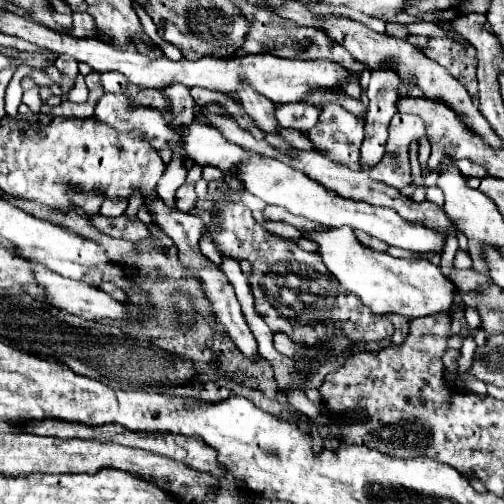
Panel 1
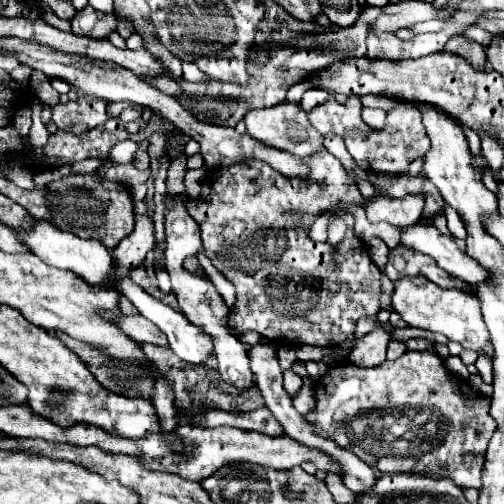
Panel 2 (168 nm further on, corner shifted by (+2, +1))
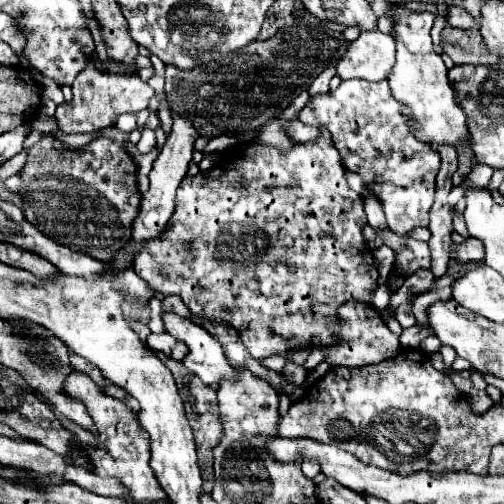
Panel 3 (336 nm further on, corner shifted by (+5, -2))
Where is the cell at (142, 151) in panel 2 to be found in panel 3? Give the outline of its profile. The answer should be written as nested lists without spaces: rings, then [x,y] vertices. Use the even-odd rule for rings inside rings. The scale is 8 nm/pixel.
[[[144,128],[142,131],[142,137],[140,138],[139,142],[137,143],[137,149],[145,154],[150,152],[156,144],[156,136],[153,130]]]

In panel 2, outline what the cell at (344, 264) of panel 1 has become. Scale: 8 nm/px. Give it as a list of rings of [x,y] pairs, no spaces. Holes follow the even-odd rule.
[[[404,275],[402,279],[394,281],[392,309],[412,327],[442,333],[450,341],[462,343],[464,349],[476,349],[476,351],[486,349],[488,355],[492,355],[490,335],[482,321],[480,301],[476,295],[464,293],[460,289],[440,289],[432,281],[428,281],[424,275],[414,275],[414,277]]]

